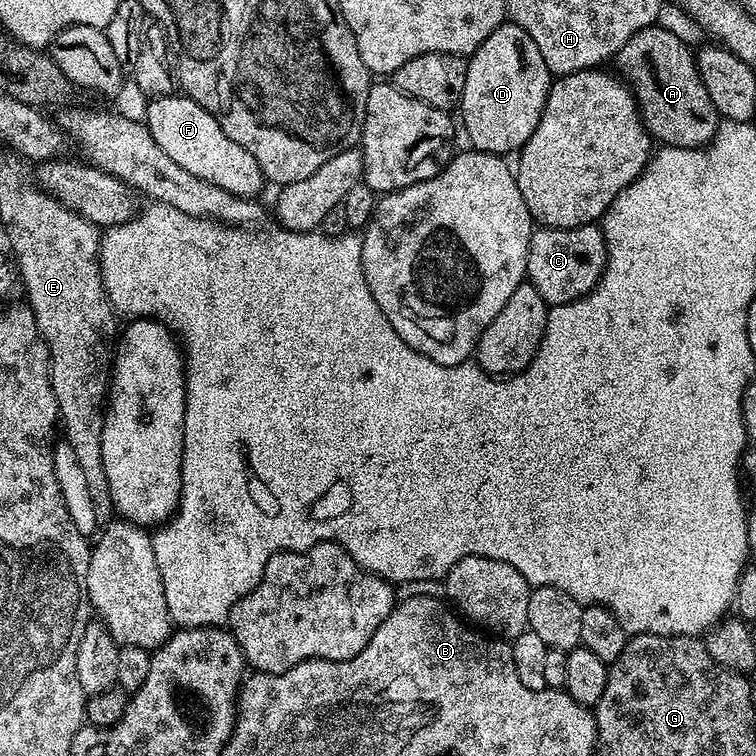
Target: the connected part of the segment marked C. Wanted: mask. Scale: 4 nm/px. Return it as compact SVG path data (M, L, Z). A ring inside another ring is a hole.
M587 224L577 228L537 227L528 247L527 283L542 294L548 305L569 304L582 298L600 281L608 265L608 243L604 240L603 227Z

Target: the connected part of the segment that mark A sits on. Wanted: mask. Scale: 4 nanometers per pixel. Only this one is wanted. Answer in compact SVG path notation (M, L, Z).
M653 26L644 28L622 46L614 57L615 71L626 81L640 105L640 116L653 141L670 148L703 148L712 143L716 127L722 122L714 102L710 102L710 94L706 94L706 86L700 80L700 71L696 68L693 49L683 44L670 30Z

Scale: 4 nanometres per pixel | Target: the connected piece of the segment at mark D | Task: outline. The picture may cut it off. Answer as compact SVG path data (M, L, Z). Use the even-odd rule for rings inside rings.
M505 22L496 27L494 34L490 34L490 38L486 38L486 42L482 42L482 46L478 46L478 50L467 57L467 61L466 90L462 90L458 115L464 119L464 132L472 143L469 145L477 152L519 153L542 118L542 110L546 106L548 91L551 90L554 79L541 51L522 26Z

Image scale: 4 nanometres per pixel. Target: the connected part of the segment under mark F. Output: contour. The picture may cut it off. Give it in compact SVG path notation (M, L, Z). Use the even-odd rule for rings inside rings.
M183 94L158 96L147 101L148 116L146 123L150 134L154 134L154 142L182 166L182 170L190 170L194 178L202 178L214 186L222 186L235 196L249 198L259 197L260 191L266 187L266 181L258 162L254 162L254 154L246 154L238 142L230 142L218 126L218 122L198 102Z

